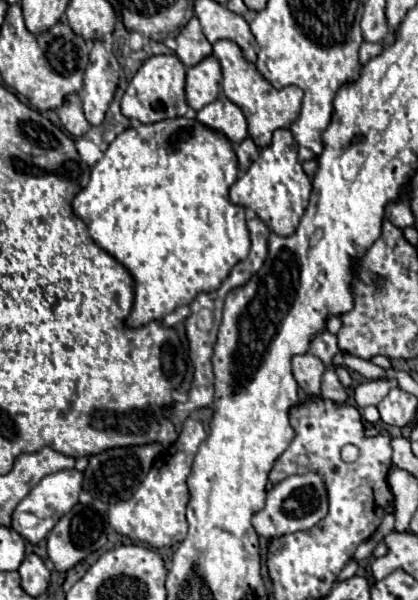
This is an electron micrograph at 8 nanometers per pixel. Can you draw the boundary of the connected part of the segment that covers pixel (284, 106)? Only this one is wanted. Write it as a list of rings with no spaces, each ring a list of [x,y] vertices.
[[[222,39],[222,41],[216,41],[212,47],[214,47],[216,59],[222,65],[222,75],[224,75],[222,87],[224,87],[224,93],[226,93],[226,97],[232,103],[236,103],[242,109],[242,113],[244,113],[244,117],[248,121],[248,135],[256,141],[258,147],[270,145],[274,129],[288,129],[296,121],[296,117],[300,113],[302,97],[304,97],[302,89],[298,89],[298,87],[276,89],[270,81],[266,81],[258,73],[256,65],[250,63],[244,57],[242,49],[234,41]]]

